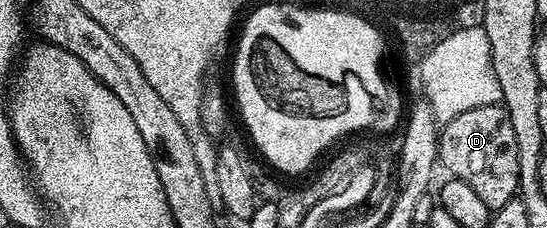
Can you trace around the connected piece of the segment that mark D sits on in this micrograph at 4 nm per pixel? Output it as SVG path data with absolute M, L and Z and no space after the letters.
M493 103L470 107L464 113L452 117L452 121L441 124L438 132L438 163L446 166L446 175L465 181L474 192L490 207L491 212L499 211L508 201L519 194L518 158L516 157L516 132L512 129L512 121L506 108Z

